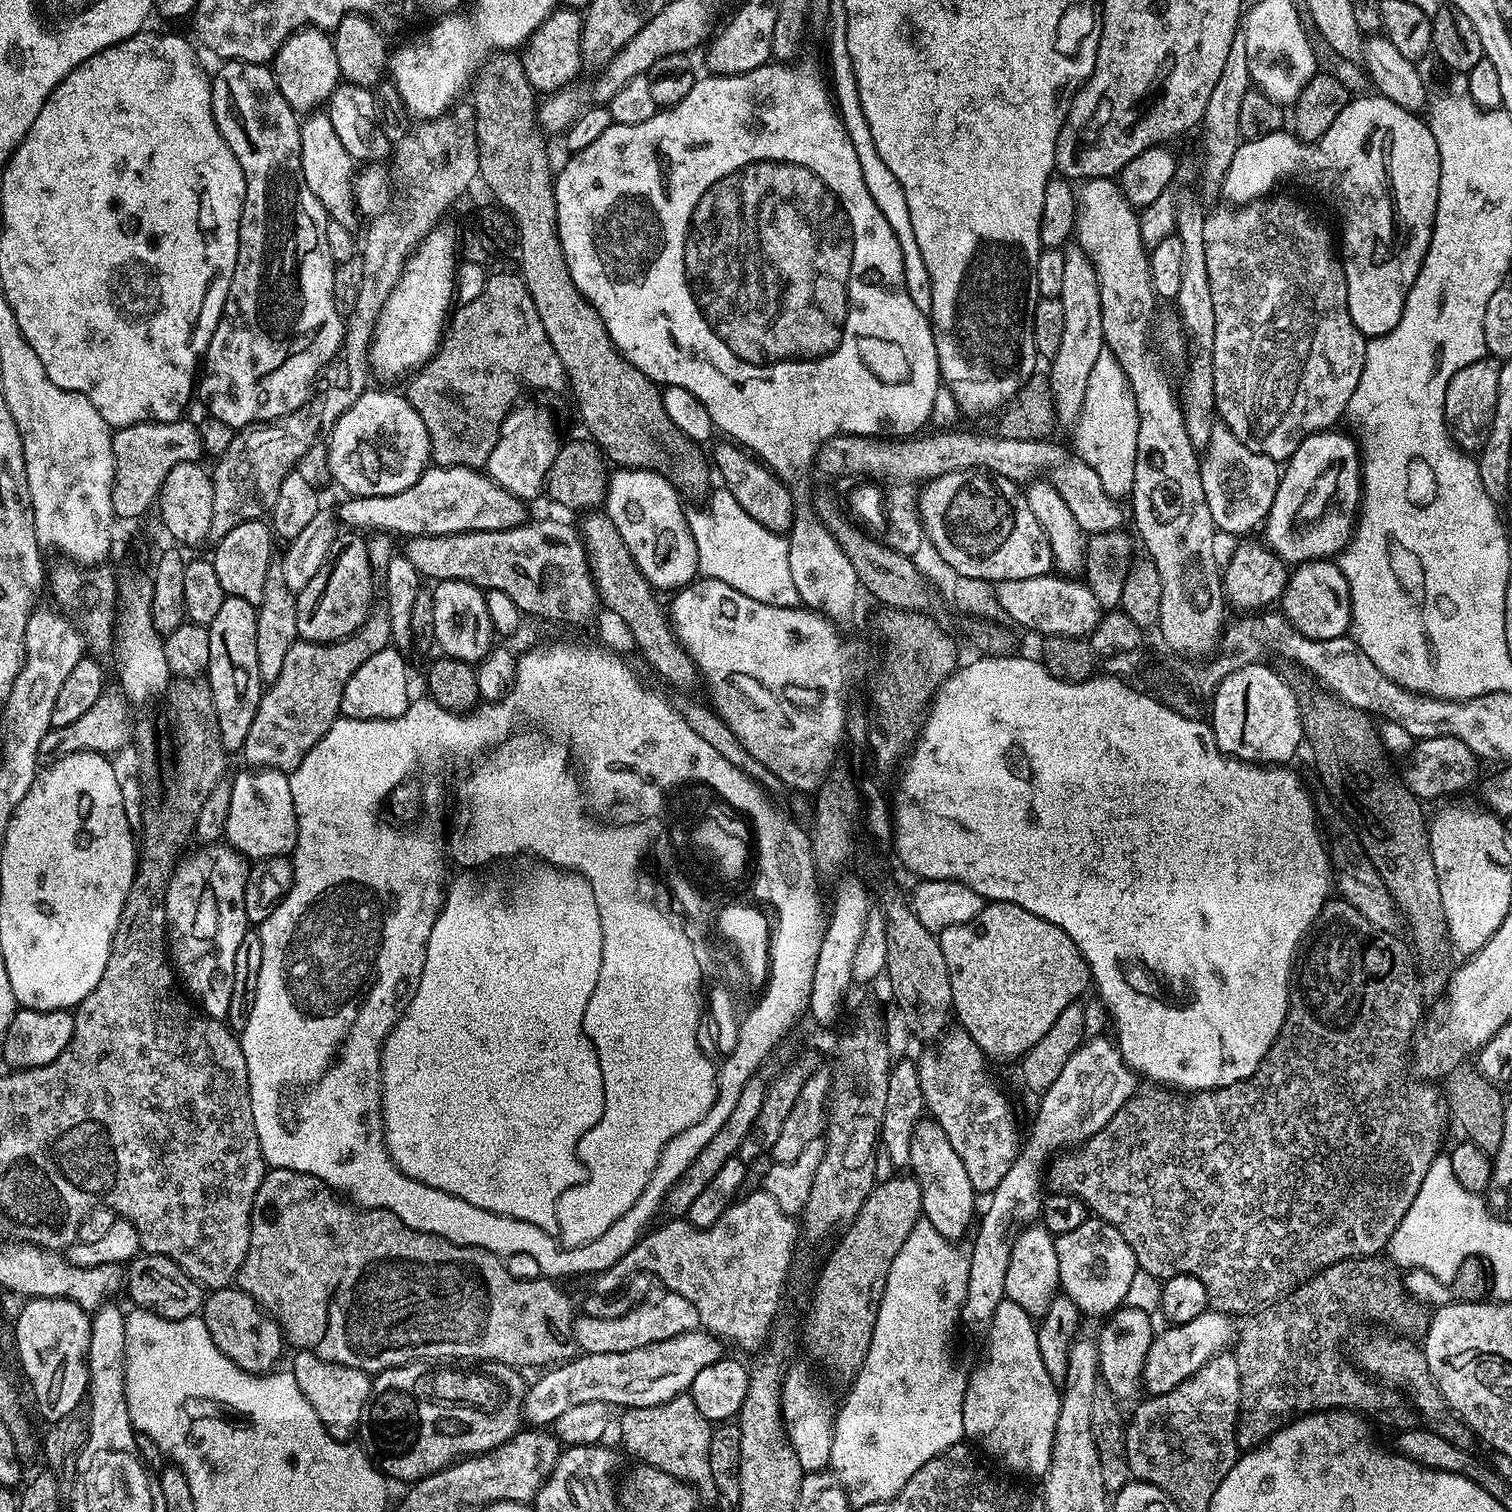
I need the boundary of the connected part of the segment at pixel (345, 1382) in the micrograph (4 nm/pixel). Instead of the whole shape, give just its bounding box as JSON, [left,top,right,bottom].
[290,1350,372,1434]

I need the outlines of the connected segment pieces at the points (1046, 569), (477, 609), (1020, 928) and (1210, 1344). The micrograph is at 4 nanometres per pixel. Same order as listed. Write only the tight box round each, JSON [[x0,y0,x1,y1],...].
[[918,468,1053,582],[432,580,494,665],[938,900,1089,1061],[1142,1310,1229,1396]]

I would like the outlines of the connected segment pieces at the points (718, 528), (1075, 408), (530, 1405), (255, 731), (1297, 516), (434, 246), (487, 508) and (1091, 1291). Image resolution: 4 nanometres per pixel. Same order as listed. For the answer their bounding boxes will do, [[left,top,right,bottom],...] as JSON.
[[688,490,797,607],[1047,246,1105,426],[522,1330,725,1426],[242,615,392,774],[1266,430,1362,565],[367,226,458,380],[338,466,529,537],[1053,1218,1138,1318]]

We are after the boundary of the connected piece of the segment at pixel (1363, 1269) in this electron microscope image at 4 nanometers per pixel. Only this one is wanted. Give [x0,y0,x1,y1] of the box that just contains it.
[1234,1255,1418,1449]

